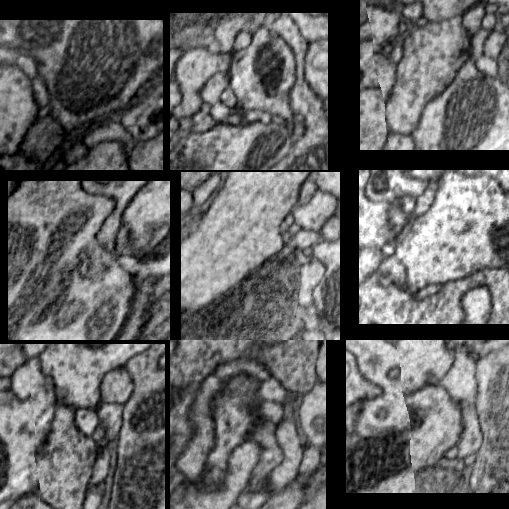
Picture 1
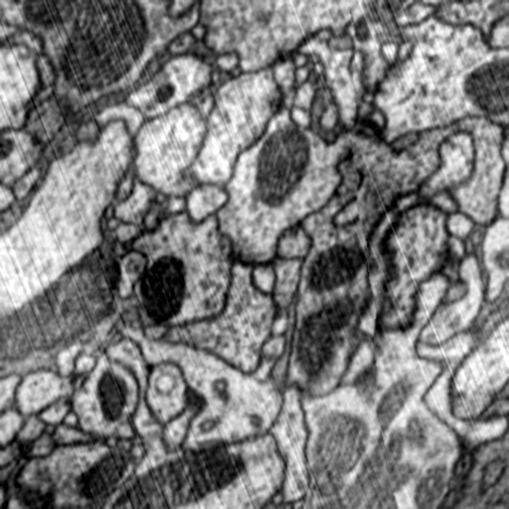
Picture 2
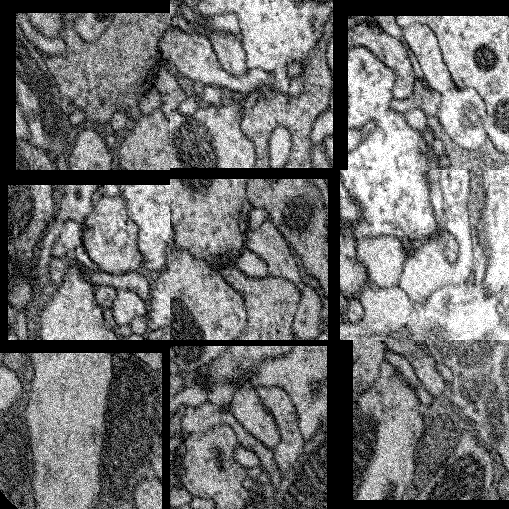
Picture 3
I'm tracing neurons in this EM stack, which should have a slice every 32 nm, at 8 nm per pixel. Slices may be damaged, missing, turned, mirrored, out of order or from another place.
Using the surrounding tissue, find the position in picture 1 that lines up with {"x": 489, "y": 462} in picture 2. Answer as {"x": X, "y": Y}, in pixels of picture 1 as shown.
{"x": 158, "y": 300}

